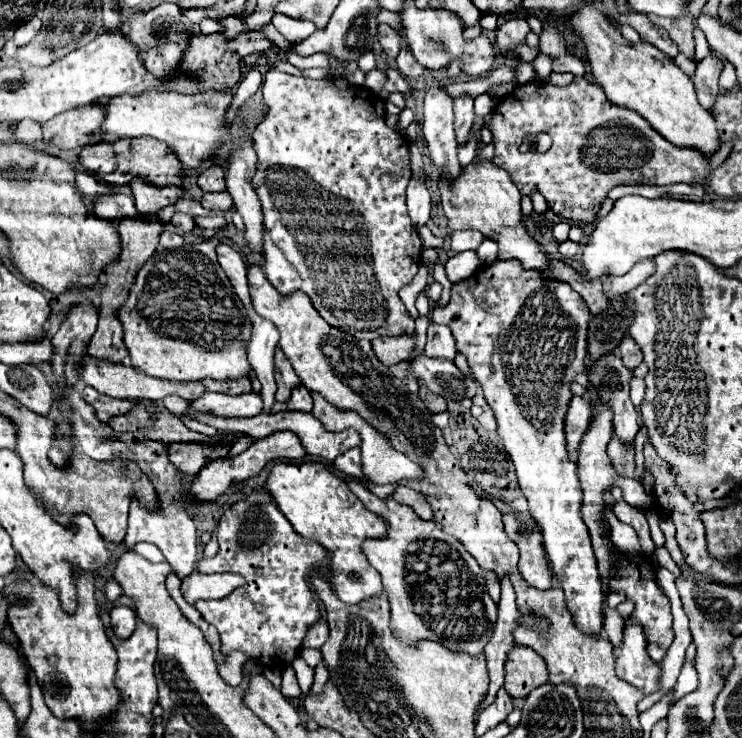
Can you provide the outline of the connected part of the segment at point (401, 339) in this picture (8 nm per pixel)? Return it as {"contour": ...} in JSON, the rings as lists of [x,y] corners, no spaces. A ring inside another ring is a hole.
{"contour":[[[401,334],[391,338],[375,338],[371,344],[379,360],[387,366],[393,366],[409,360],[409,356],[415,352],[415,338],[415,334]]]}

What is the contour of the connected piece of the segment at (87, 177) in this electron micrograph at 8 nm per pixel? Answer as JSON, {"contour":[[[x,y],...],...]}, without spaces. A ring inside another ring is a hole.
{"contour":[[[85,172],[77,174],[77,182],[75,182],[75,186],[77,186],[77,190],[79,190],[81,194],[85,194],[85,196],[95,196],[95,194],[111,192],[107,186],[103,186],[103,184],[97,182],[91,174],[85,174]]]}

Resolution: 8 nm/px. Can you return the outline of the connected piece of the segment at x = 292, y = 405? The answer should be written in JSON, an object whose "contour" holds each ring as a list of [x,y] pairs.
{"contour":[[[299,384],[293,394],[291,394],[291,400],[287,404],[275,404],[275,410],[301,410],[301,412],[311,412],[313,408],[313,398],[311,398],[311,390],[305,388],[303,384]]]}

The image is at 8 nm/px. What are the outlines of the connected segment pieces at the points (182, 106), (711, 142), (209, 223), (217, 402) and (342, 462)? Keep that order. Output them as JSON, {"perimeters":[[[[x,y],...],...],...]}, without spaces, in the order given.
{"perimeters":[[[[143,90],[133,96],[109,98],[103,106],[103,132],[113,138],[137,138],[153,136],[165,142],[187,168],[197,168],[203,160],[213,158],[227,132],[221,130],[225,108],[231,104],[231,90],[205,90],[197,94]]],[[[591,4],[567,16],[565,26],[581,36],[591,76],[603,88],[611,104],[631,108],[675,146],[697,148],[703,154],[713,154],[717,150],[719,142],[713,116],[697,102],[691,78],[687,78],[661,50],[651,44],[631,44],[623,38],[617,24],[609,22],[607,16]]],[[[215,212],[209,216],[197,216],[195,222],[197,226],[203,226],[203,228],[221,228],[225,224],[225,218],[223,218],[223,212]]],[[[205,392],[201,398],[193,400],[189,404],[189,410],[193,414],[203,412],[203,414],[213,414],[221,418],[235,418],[235,416],[257,416],[263,410],[261,396],[249,392],[247,396],[227,396],[227,394],[217,394],[217,392]]],[[[351,448],[347,452],[343,452],[341,456],[335,458],[335,468],[345,472],[345,474],[351,474],[351,476],[359,476],[365,480],[363,472],[361,472],[361,450],[359,448]]]]}

